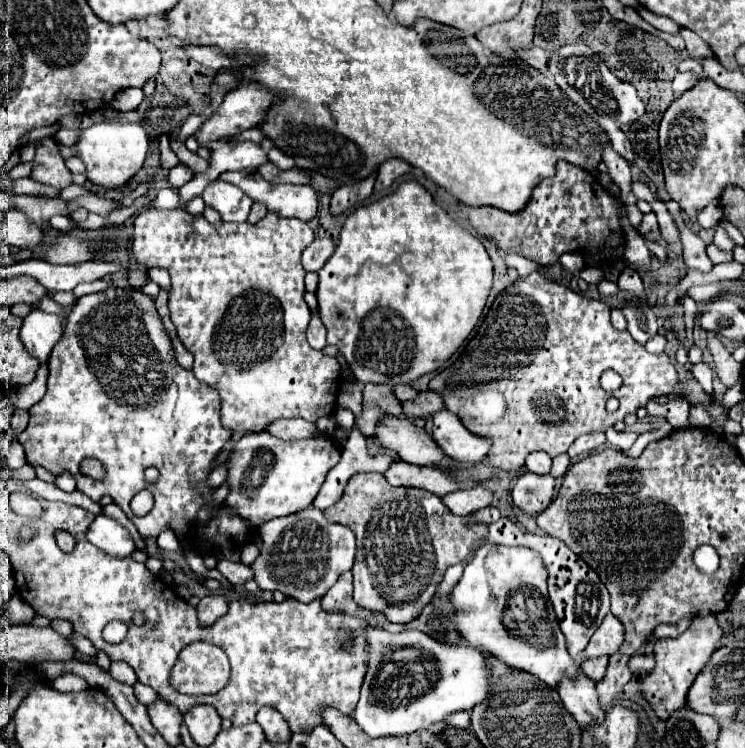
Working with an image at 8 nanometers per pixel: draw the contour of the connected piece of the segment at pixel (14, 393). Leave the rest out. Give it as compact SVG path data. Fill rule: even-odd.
M41 366L37 370L37 378L27 384L27 386L19 386L15 390L11 390L9 394L9 402L13 408L23 408L29 410L33 404L37 404L43 396L45 396L45 384L47 384L47 366Z

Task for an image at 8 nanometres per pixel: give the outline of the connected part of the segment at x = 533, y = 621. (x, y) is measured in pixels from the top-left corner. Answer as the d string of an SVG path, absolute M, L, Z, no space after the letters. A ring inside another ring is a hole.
M483 544L475 552L473 560L465 564L463 576L453 586L449 602L455 608L453 622L455 622L457 632L461 634L461 640L469 642L475 648L481 648L483 652L491 654L495 660L499 660L515 670L529 672L549 686L555 686L557 680L563 676L573 678L579 672L579 664L567 654L565 636L559 628L553 606L549 604L547 570L543 568L539 554L533 552L531 548Z

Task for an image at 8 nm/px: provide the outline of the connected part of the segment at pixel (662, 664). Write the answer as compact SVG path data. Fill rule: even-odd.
M697 616L697 618L693 618L691 626L679 638L675 638L675 640L673 638L663 638L663 640L655 642L653 654L655 654L657 664L647 674L647 678L643 680L641 692L661 720L669 718L675 710L685 708L687 692L689 692L693 680L707 666L713 652L721 646L721 638L723 638L723 632L717 626L713 616L703 616L703 618Z

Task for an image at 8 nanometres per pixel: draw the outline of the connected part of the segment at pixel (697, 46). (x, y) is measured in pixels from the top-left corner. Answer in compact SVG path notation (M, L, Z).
M683 28L683 30L681 30L681 36L683 36L683 40L685 40L685 46L687 46L687 52L689 52L691 58L703 60L703 58L711 56L711 50L709 50L707 42L703 42L695 32Z

